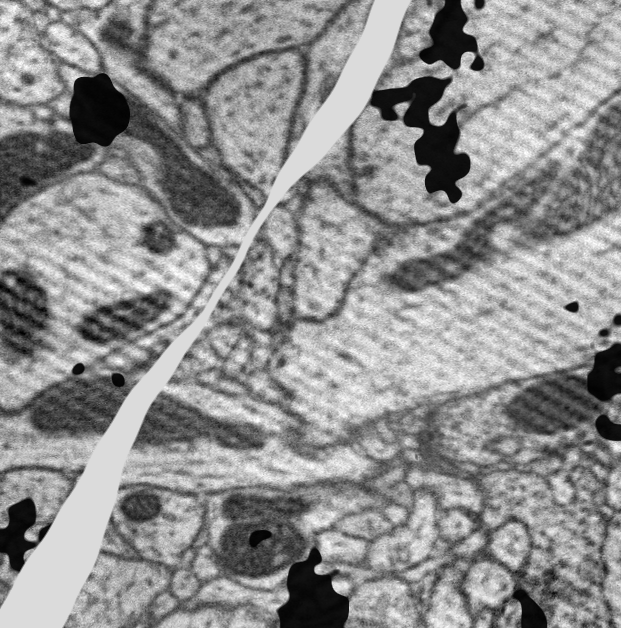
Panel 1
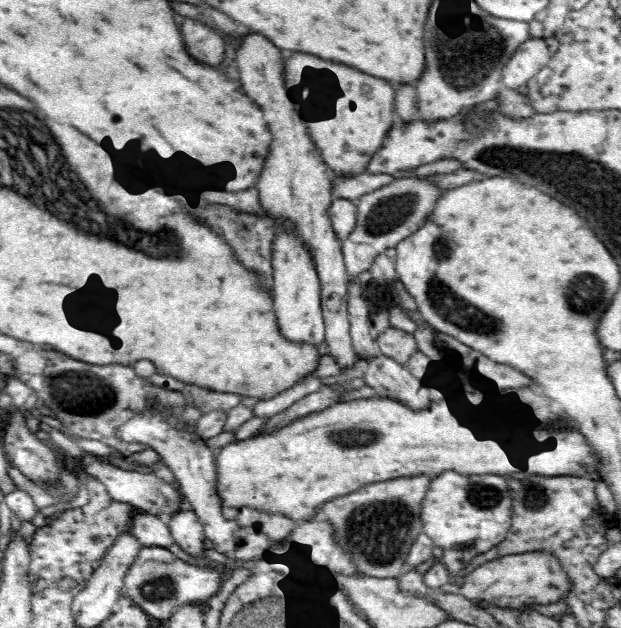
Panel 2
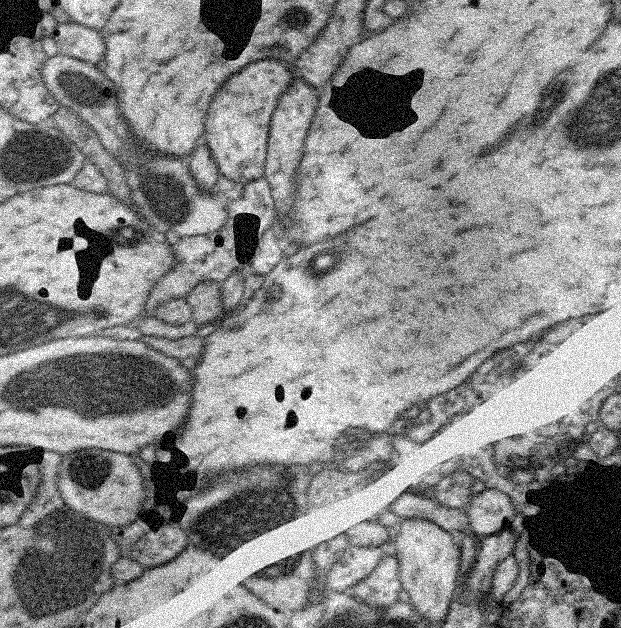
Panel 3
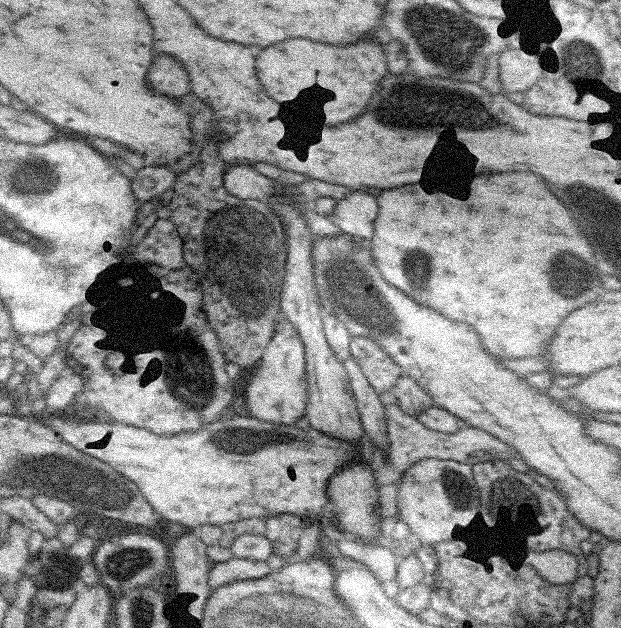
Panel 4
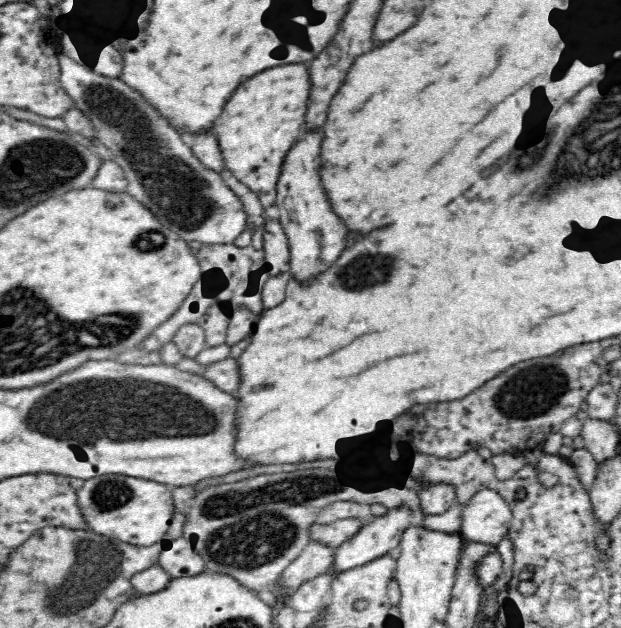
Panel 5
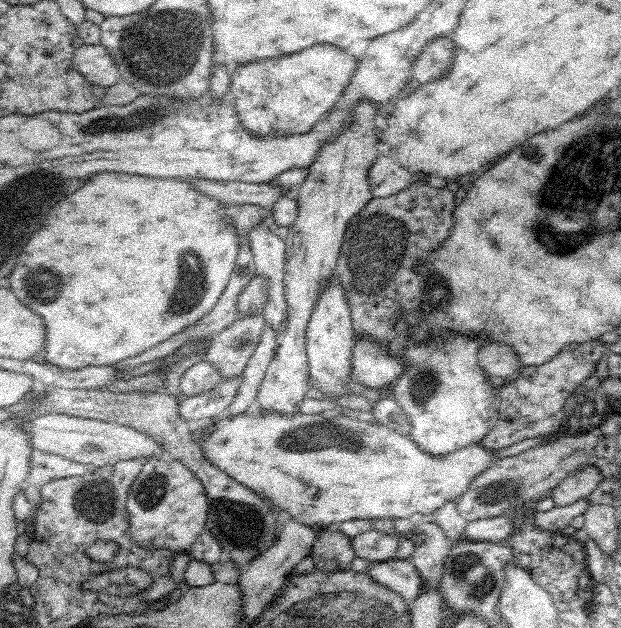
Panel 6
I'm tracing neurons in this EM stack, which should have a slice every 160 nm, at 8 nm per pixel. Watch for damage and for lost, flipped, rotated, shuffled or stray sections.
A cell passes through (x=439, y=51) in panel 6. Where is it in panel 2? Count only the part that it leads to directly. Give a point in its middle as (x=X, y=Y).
(x=205, y=47)

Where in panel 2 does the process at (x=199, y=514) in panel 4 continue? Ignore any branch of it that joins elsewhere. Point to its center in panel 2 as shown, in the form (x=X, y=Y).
(x=291, y=472)

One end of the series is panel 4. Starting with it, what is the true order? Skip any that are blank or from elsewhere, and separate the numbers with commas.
4, 6, 2, 1, 5, 3

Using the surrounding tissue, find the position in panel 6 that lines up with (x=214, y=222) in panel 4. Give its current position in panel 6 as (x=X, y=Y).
(x=406, y=222)

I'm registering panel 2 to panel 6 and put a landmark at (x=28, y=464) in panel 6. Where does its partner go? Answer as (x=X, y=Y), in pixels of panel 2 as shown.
(x=592, y=464)

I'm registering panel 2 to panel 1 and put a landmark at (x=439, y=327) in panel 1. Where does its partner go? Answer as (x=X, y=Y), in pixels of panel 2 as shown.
(x=196, y=319)

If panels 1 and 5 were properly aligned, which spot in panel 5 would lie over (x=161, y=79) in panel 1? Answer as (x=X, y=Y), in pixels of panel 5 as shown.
(x=181, y=89)

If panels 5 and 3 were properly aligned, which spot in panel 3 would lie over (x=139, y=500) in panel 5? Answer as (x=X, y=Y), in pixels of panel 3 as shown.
(x=127, y=482)

